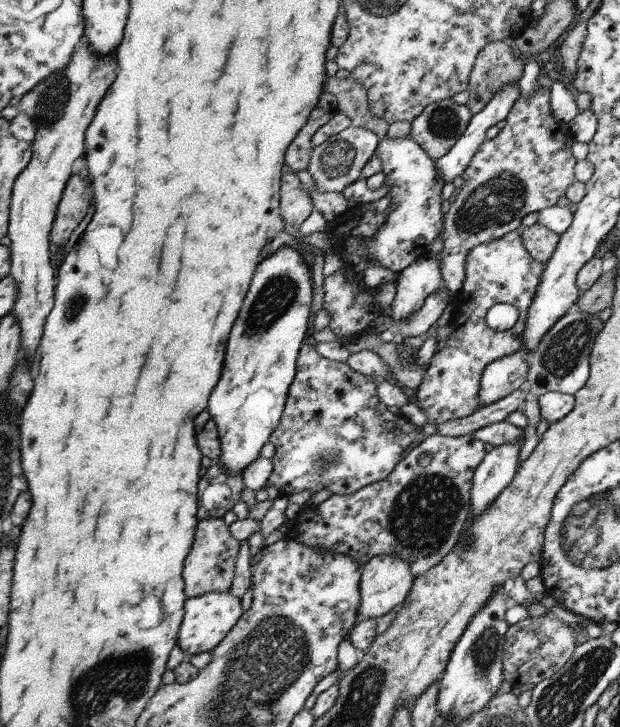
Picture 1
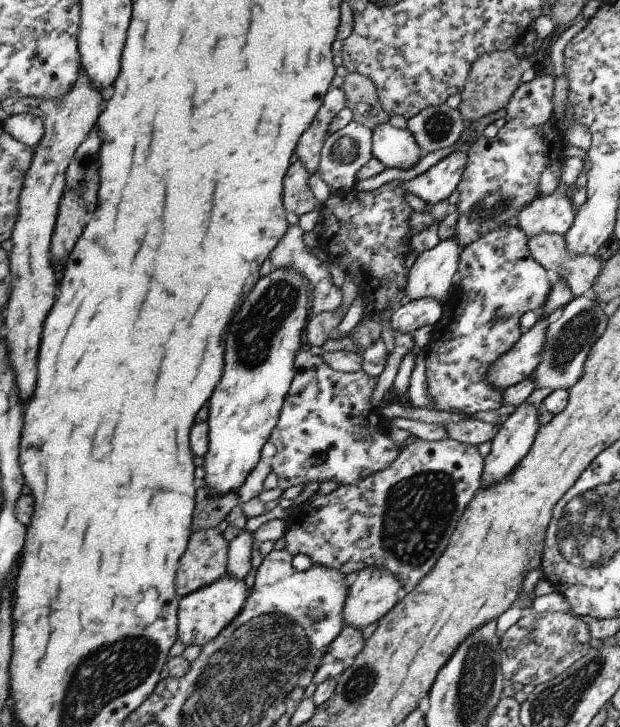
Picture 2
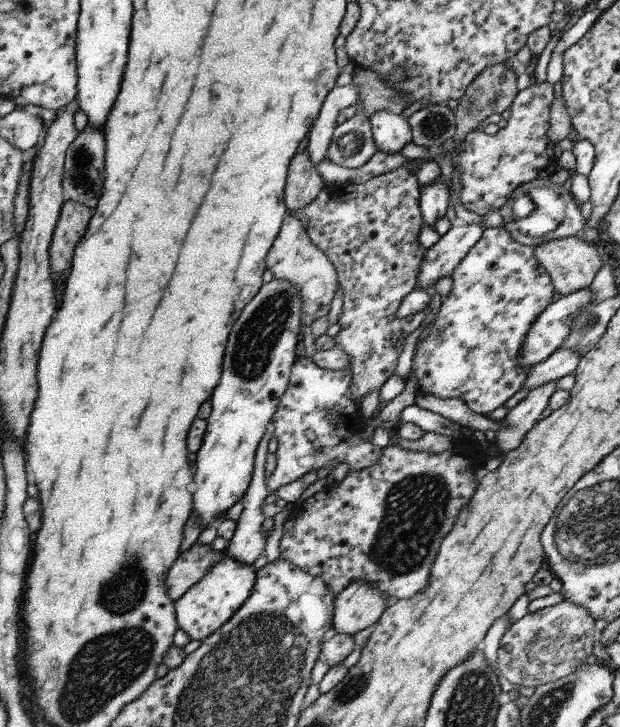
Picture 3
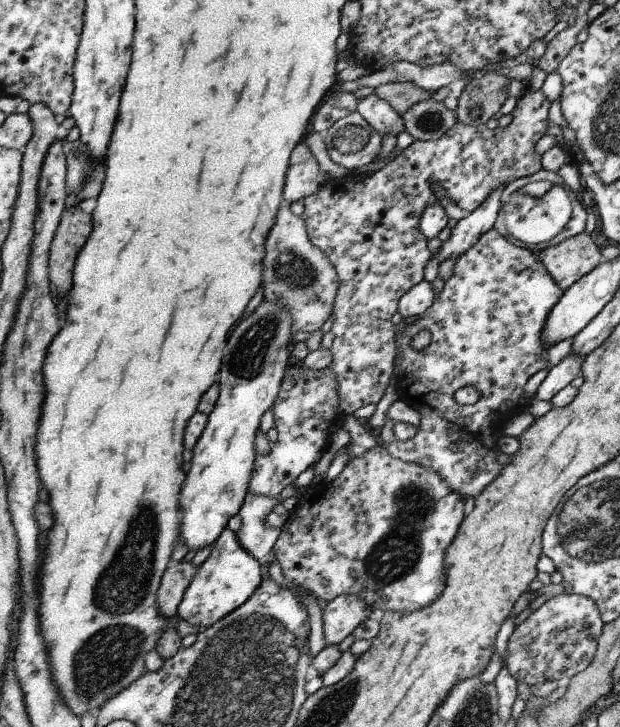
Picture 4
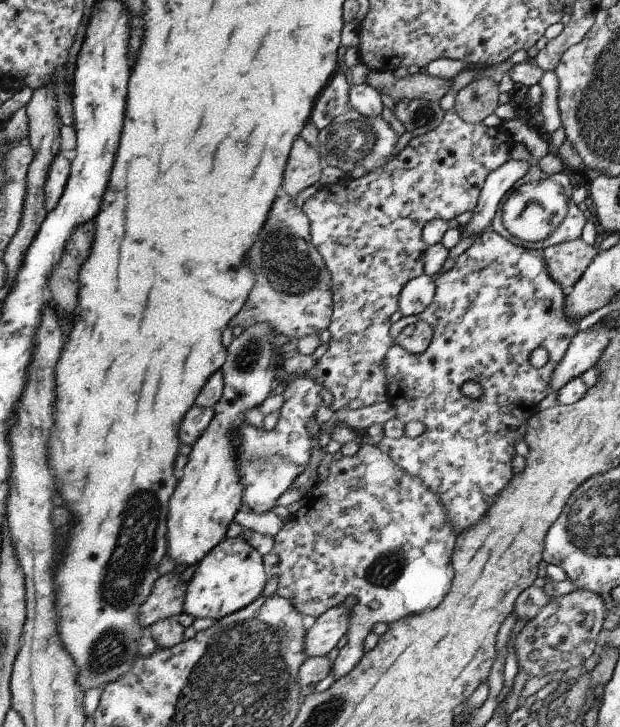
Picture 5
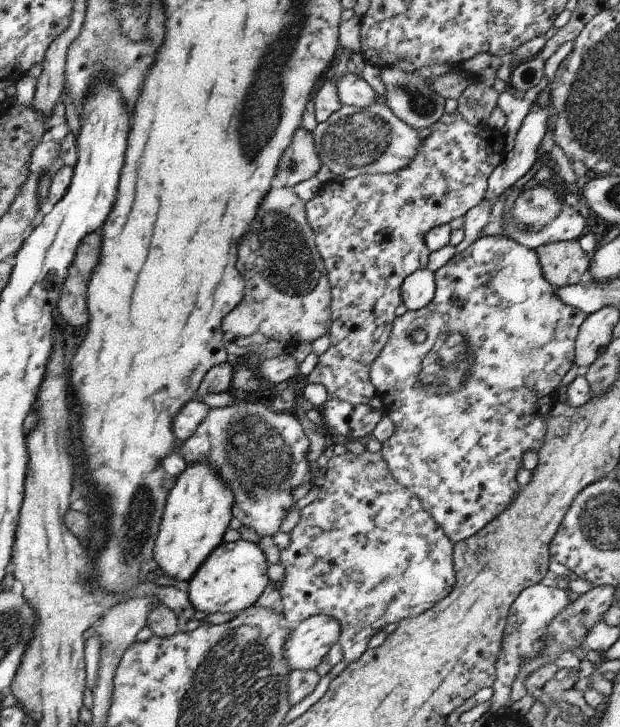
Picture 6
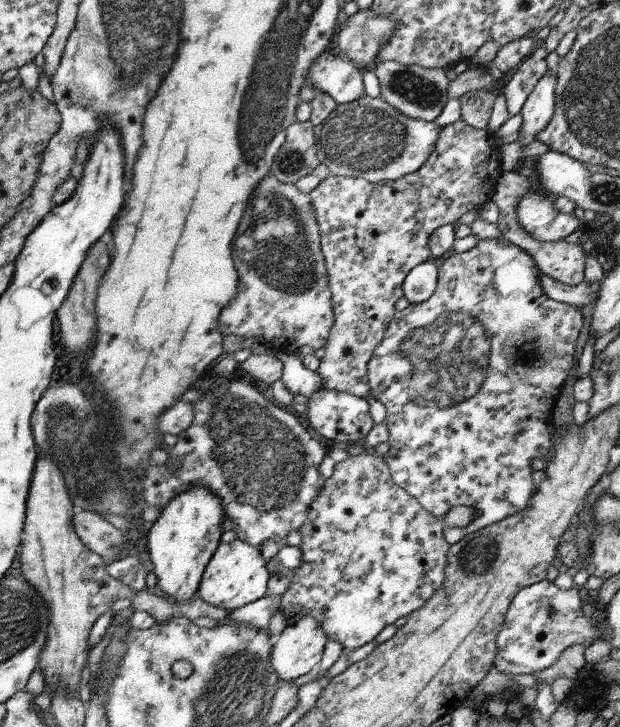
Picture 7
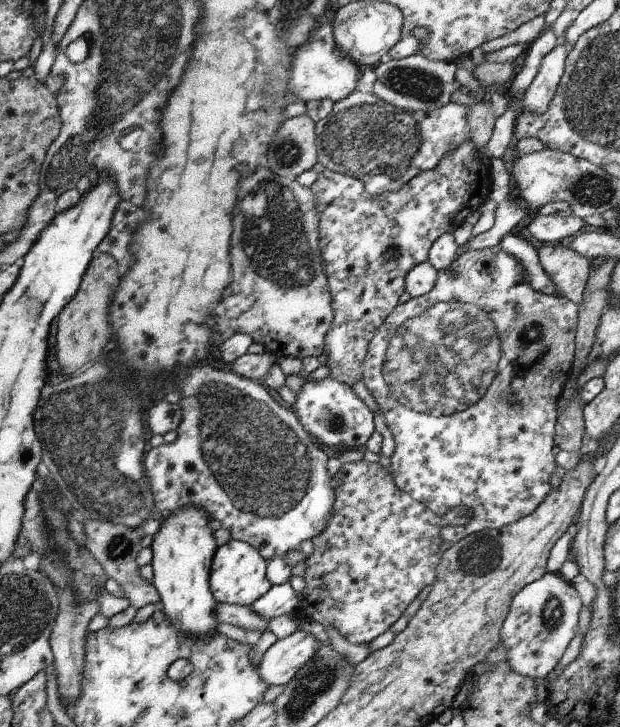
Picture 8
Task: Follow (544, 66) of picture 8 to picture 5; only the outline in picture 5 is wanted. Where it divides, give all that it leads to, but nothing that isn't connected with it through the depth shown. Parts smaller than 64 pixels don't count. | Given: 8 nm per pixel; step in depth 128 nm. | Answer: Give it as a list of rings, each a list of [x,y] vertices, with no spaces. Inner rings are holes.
[[[510,159],[490,172],[480,191],[476,206],[471,210],[471,221],[459,228],[461,239],[464,236],[476,237],[491,226],[494,215],[499,212],[498,206],[501,205],[502,198],[511,192],[510,188],[514,188],[516,181],[520,180],[529,168],[528,162]]]

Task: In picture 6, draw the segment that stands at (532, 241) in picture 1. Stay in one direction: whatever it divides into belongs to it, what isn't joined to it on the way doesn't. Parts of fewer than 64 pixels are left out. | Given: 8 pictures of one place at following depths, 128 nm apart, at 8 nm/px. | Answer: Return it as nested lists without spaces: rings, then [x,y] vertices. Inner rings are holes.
[[[579,239],[548,243],[535,251],[544,278],[556,288],[577,285],[590,270],[591,258],[580,246]]]

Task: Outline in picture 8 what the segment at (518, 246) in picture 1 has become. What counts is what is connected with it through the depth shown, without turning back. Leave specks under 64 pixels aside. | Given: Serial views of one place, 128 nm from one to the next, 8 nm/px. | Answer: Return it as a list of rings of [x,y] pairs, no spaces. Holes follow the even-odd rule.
[[[496,245],[485,249],[462,249],[450,271],[446,269],[437,271],[436,284],[428,294],[396,305],[396,308],[378,327],[374,338],[368,345],[365,361],[362,363],[362,381],[377,402],[379,410],[384,412],[386,424],[395,440],[395,450],[390,457],[389,470],[394,484],[435,515],[442,516],[446,511],[456,507],[468,507],[473,512],[471,519],[465,524],[456,527],[442,527],[442,540],[448,540],[454,544],[480,531],[501,529],[515,520],[520,520],[523,516],[528,516],[551,491],[550,475],[558,465],[552,454],[552,447],[555,446],[555,424],[559,411],[557,404],[563,393],[562,387],[566,386],[572,375],[578,315],[579,306],[572,300],[534,290],[534,287],[530,286],[525,279],[522,263],[519,264],[514,256],[504,252],[499,245]]]

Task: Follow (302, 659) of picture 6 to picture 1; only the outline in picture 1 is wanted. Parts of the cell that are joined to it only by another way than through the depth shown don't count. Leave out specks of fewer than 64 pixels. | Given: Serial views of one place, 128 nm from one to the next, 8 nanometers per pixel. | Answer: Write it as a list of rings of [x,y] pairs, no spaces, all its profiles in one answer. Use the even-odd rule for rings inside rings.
[[[398,555],[373,556],[362,566],[361,570],[359,619],[376,619],[402,606],[404,600],[409,596],[415,579],[407,560],[400,559]]]

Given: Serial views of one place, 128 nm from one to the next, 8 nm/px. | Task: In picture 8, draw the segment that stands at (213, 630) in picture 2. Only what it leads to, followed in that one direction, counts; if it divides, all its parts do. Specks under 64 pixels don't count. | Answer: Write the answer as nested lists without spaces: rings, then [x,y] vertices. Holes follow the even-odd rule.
[[[232,538],[216,549],[210,570],[209,591],[222,604],[250,606],[273,585],[267,577],[267,560],[247,542]]]

